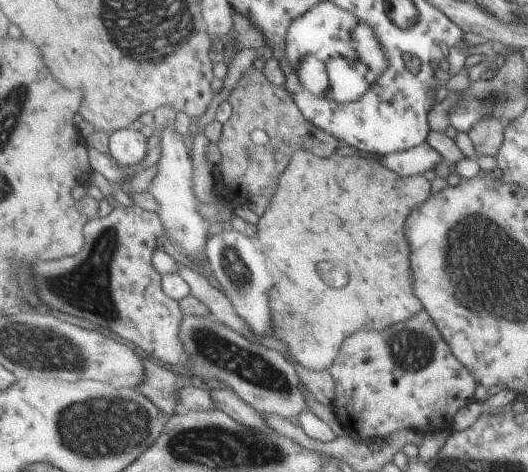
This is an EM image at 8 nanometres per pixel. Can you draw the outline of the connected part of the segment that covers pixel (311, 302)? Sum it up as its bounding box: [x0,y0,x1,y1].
[256,149,431,371]

